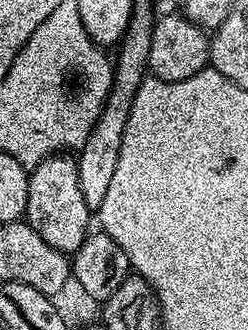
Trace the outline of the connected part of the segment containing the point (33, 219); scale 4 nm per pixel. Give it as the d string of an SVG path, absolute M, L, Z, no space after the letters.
M59 152L45 158L36 169L29 171L29 176L25 221L36 232L40 232L40 236L44 236L44 240L48 240L52 248L56 248L61 254L73 255L80 248L80 244L84 244L91 229L90 218L92 222L90 205L84 200L84 192L80 190L77 161Z

